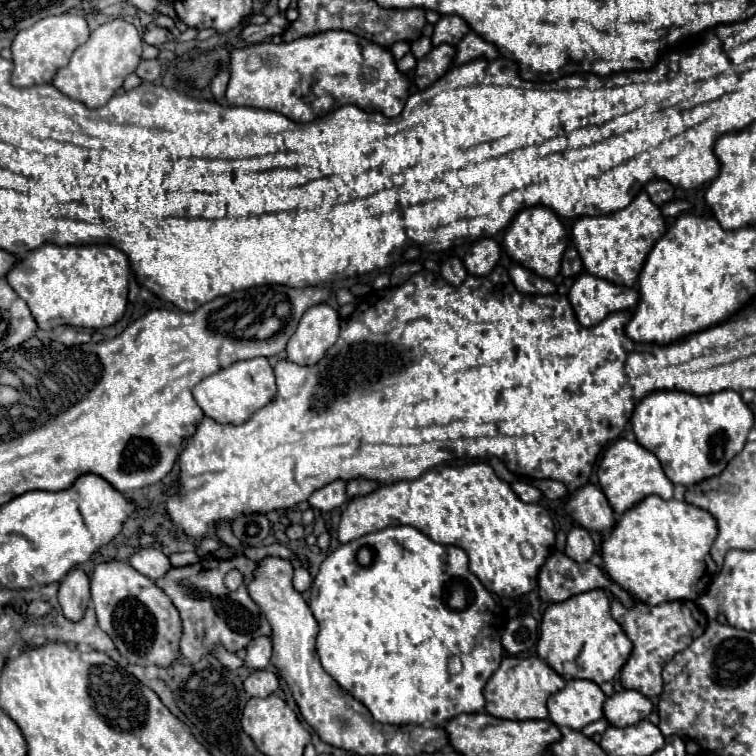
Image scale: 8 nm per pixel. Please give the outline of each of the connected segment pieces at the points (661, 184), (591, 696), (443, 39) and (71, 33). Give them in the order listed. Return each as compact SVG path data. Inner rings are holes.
M653 180L653 182L649 182L645 186L645 192L649 194L653 204L661 206L661 204L665 204L665 202L669 202L673 198L675 188L669 182L665 182L665 180Z
M569 680L563 690L547 702L549 716L559 728L581 730L587 724L603 718L607 696L591 680Z
M441 16L439 22L435 24L435 32L431 36L433 46L439 44L451 44L457 46L457 42L461 42L461 38L469 32L469 26L463 18L459 16Z
M65 12L59 16L43 18L35 22L31 28L17 32L11 44L13 64L15 64L15 70L11 74L11 84L17 88L49 84L53 74L69 62L71 54L77 50L77 46L85 44L87 38L89 38L89 26L85 18L75 12Z

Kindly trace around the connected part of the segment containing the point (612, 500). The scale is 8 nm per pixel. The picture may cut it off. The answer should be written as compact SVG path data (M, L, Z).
M617 440L615 444L611 444L603 458L601 464L597 468L597 478L599 478L599 486L603 490L603 494L607 496L611 508L617 514L623 514L627 510L631 510L635 504L639 504L643 498L657 494L663 500L673 498L673 482L665 476L661 462L657 460L657 456L649 450L645 450L639 442L631 442L631 440Z

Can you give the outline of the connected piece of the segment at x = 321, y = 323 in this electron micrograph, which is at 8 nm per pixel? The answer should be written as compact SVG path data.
M329 304L311 306L287 342L287 356L299 366L317 364L339 334L339 314Z

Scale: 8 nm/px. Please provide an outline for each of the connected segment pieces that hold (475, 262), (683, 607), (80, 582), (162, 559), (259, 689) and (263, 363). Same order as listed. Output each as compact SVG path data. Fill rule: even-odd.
M483 238L475 242L471 254L465 256L465 268L473 276L485 276L493 270L493 266L499 260L499 246L491 238Z
M613 598L611 600L611 614L621 624L621 628L629 636L629 640L633 642L631 658L627 660L627 664L621 670L621 684L625 688L631 688L631 690L645 694L647 698L661 694L663 666L669 664L677 652L685 650L685 646L689 646L689 642L693 642L693 638L701 636L707 628L707 616L705 614L701 616L699 606L691 600L665 602L659 606L633 602L633 606L627 608L617 598Z
M71 570L59 584L59 604L63 616L71 622L79 622L89 602L89 578L83 570Z
M143 548L143 550L135 552L129 562L137 572L141 572L143 576L147 576L151 580L159 580L171 570L169 558L155 548Z
M255 670L245 680L245 690L257 698L267 698L277 688L279 688L279 676L273 670Z
M251 358L251 360L239 360L229 368L223 368L217 374L203 378L193 388L193 398L197 400L205 416L213 418L215 422L243 424L251 414L255 414L259 408L267 406L273 400L275 390L277 390L275 376L267 358Z

